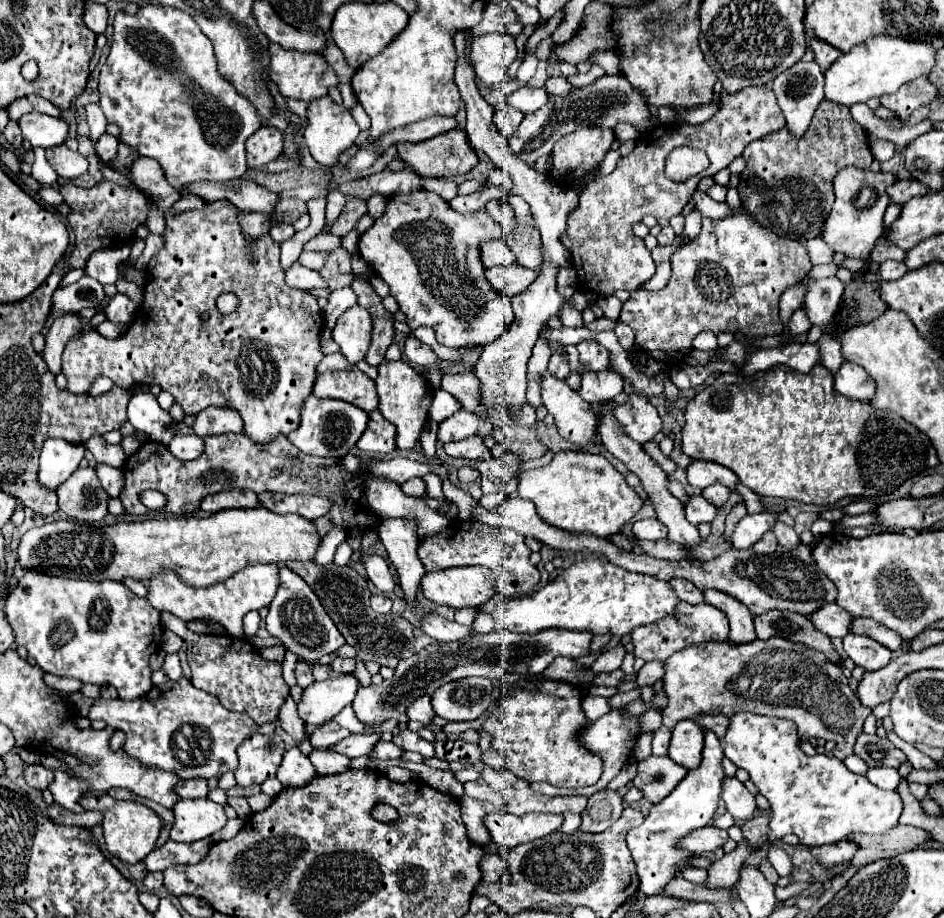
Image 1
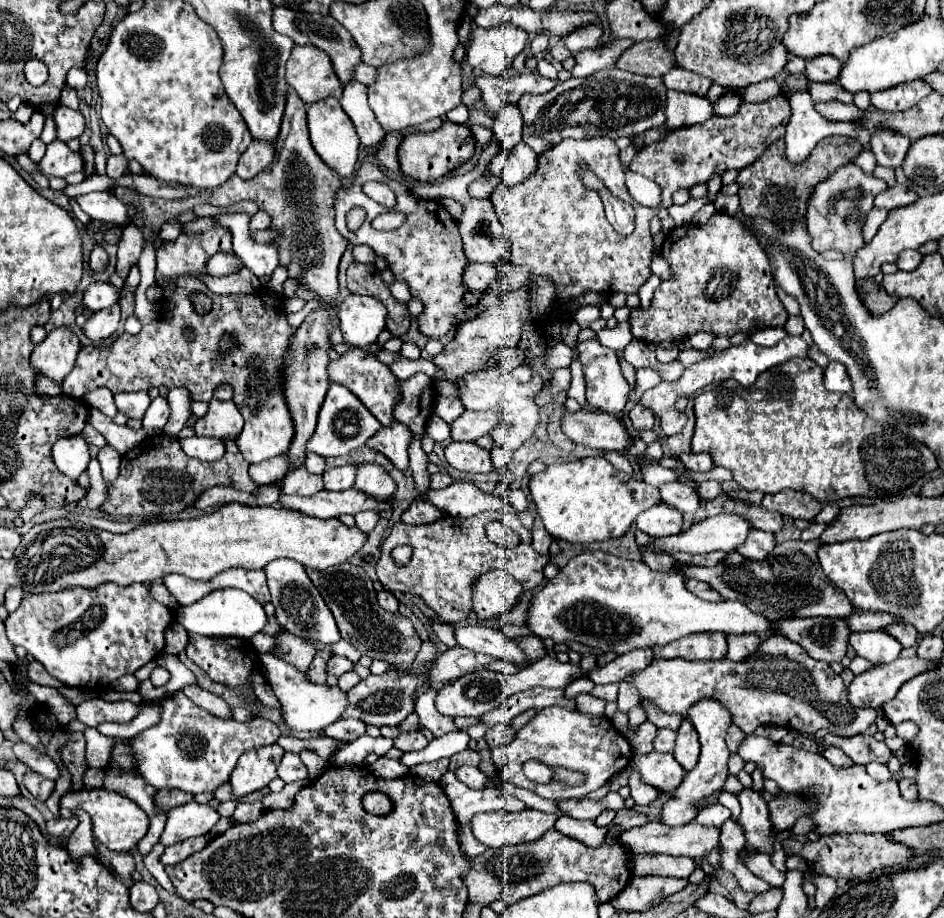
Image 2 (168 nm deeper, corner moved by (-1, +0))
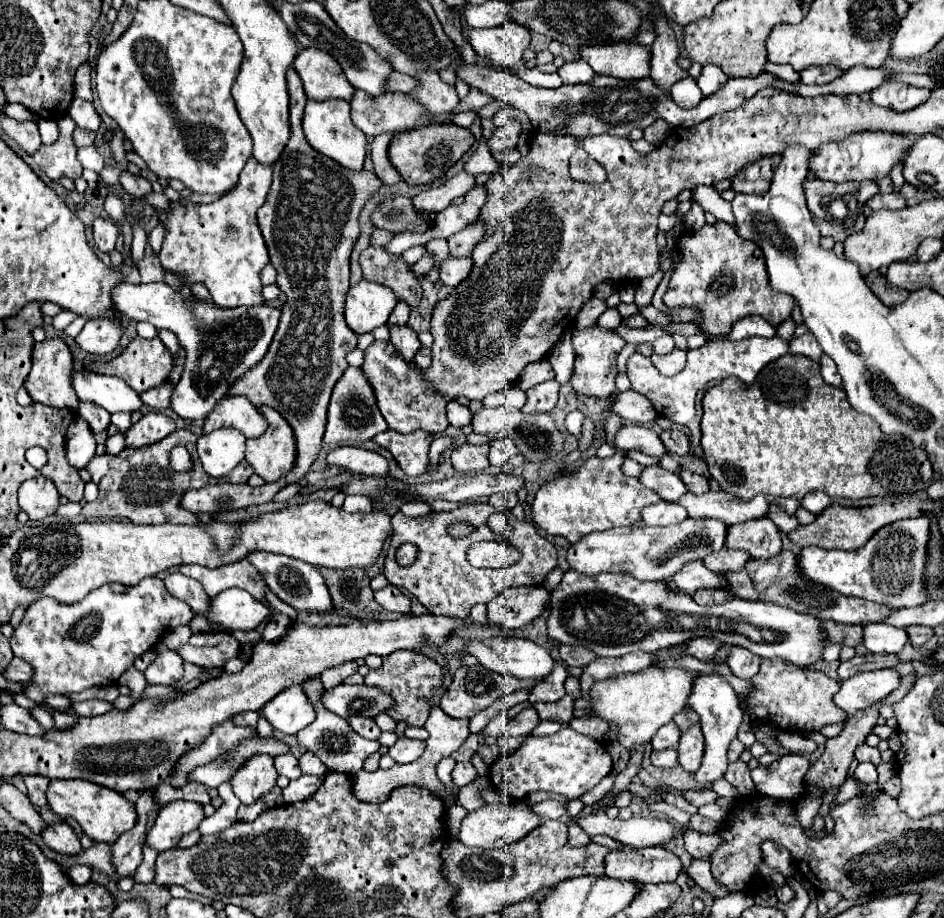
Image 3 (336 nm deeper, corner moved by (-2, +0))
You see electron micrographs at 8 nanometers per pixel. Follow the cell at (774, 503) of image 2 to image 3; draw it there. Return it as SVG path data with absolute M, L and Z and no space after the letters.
M812 492L802 500L802 506L806 510L810 510L812 514L820 514L824 508L828 508L832 504L832 498L824 492Z

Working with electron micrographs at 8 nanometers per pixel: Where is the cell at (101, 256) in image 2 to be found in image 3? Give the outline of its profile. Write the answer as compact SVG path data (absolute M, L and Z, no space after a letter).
M96 218L92 222L92 228L94 228L96 248L100 248L102 252L114 250L116 240L118 240L118 226L116 226L116 222L110 220L110 218Z

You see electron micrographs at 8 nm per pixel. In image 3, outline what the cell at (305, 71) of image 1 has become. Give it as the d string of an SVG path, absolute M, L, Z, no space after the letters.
M304 48L294 60L294 68L302 78L306 96L310 100L352 100L356 92L356 88L344 76L340 64L324 50Z

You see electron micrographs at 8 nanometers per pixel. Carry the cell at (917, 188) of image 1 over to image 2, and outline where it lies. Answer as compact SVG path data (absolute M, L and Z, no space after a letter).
M895 184L895 186L887 188L885 192L881 192L881 194L875 198L875 206L877 206L877 208L887 208L887 210L893 210L893 208L907 206L907 204L915 202L917 198L919 198L919 196L917 196L917 192L909 190L907 186Z

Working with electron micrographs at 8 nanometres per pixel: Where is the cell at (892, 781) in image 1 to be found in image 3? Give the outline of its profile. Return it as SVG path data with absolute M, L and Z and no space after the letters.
M870 762L858 764L858 768L854 770L854 778L856 778L856 780L860 780L860 782L876 782L876 780L878 780L876 766L874 766L874 764L870 764Z

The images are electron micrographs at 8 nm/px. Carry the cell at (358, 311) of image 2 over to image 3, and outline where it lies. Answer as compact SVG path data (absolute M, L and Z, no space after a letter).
M360 280L346 294L344 316L356 334L364 334L386 324L396 304L398 298L392 288L370 280Z

